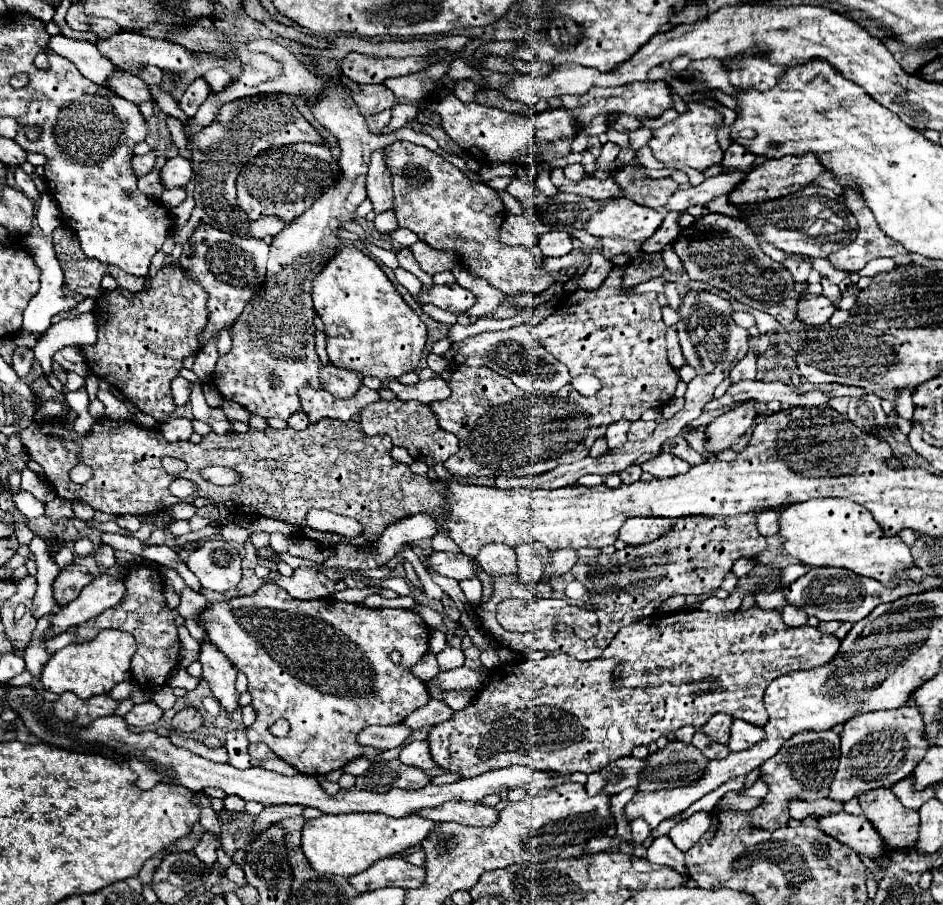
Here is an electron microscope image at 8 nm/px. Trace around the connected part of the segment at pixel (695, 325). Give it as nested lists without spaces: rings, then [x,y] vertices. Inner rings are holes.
[[[689,290],[683,296],[683,302],[677,310],[679,314],[679,342],[683,356],[687,364],[691,364],[699,374],[687,384],[687,394],[685,394],[685,408],[679,410],[673,418],[661,422],[653,434],[661,434],[663,442],[671,436],[677,436],[691,420],[699,418],[703,412],[703,406],[713,398],[713,390],[719,386],[723,378],[729,376],[731,368],[747,354],[749,346],[749,332],[745,328],[739,328],[733,320],[733,306],[729,300],[715,296],[707,290]]]

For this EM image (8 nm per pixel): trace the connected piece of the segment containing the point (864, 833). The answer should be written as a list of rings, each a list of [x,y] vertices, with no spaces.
[[[847,812],[821,816],[819,828],[839,840],[841,844],[849,846],[859,856],[867,856],[871,860],[899,860],[905,854],[911,854],[915,848],[901,848],[891,850],[885,846],[881,834],[873,828],[873,824],[863,816],[851,816]]]

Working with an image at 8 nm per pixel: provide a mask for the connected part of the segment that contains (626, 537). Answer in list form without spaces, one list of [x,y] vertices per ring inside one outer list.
[[[629,518],[619,528],[619,540],[625,544],[645,544],[671,528],[671,518]]]

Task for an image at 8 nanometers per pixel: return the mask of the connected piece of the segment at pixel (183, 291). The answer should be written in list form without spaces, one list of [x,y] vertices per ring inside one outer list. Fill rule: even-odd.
[[[165,264],[155,276],[145,278],[141,292],[103,292],[95,302],[93,316],[99,326],[97,344],[79,348],[87,368],[113,384],[143,414],[165,422],[175,410],[171,382],[181,374],[183,360],[201,350],[199,334],[209,320],[207,292],[179,264]]]

